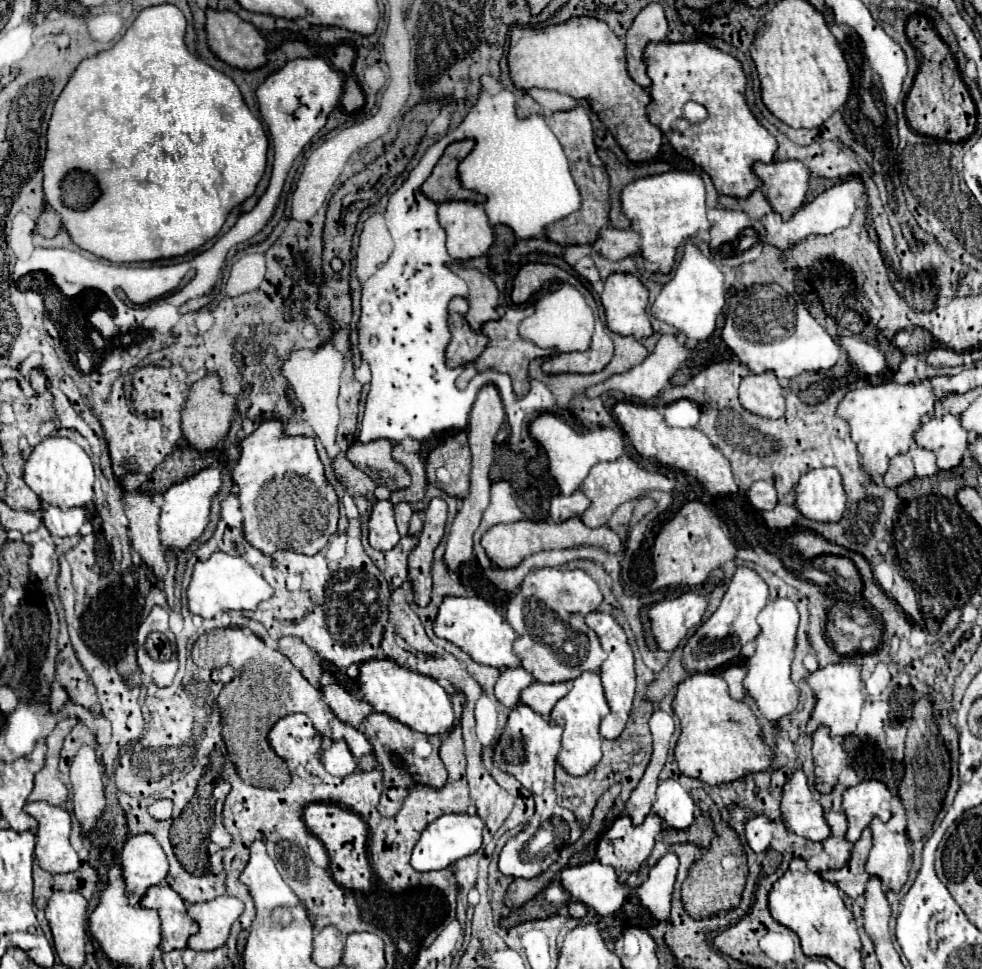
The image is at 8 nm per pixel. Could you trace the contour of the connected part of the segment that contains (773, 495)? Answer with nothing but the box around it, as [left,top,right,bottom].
[748,480,778,512]

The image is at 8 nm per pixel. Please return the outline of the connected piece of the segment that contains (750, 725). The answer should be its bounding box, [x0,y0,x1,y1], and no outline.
[672,674,776,786]

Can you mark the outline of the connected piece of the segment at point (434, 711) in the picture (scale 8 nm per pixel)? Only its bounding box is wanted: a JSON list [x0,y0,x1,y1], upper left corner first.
[360,660,454,734]

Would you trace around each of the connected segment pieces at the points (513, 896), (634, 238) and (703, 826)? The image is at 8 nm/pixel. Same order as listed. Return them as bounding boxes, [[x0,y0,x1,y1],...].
[[506,874,552,908],[594,226,640,260],[686,816,712,850]]

